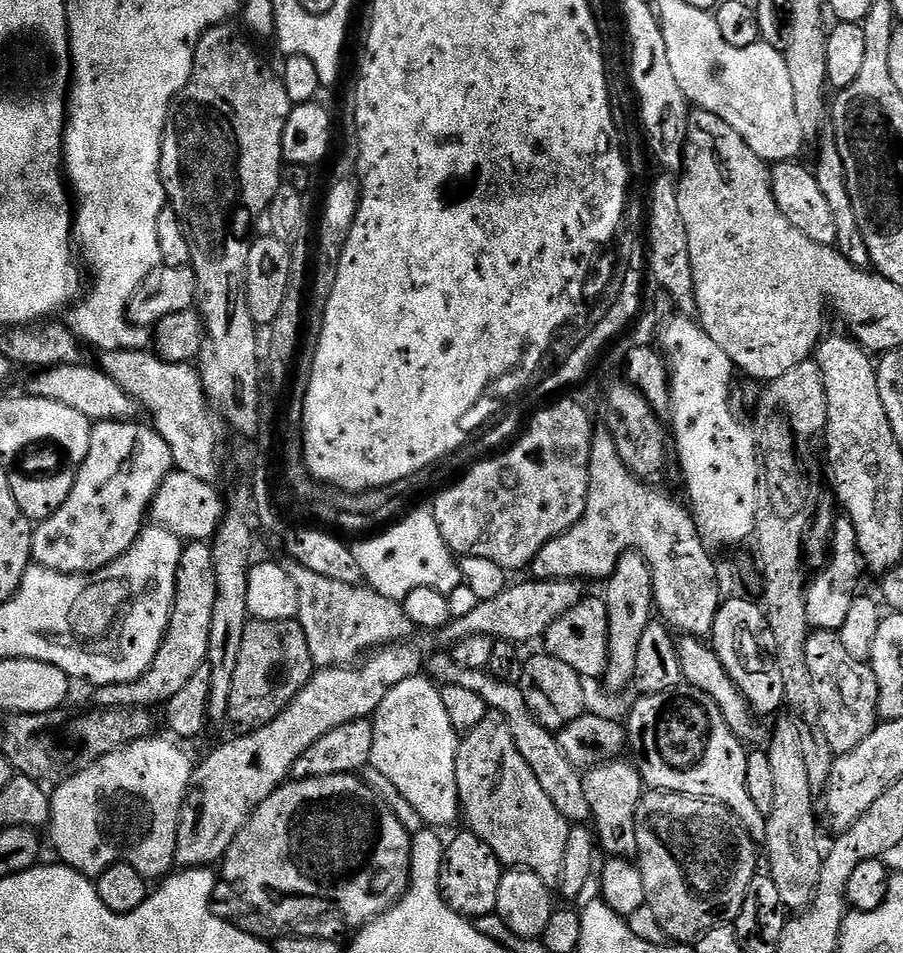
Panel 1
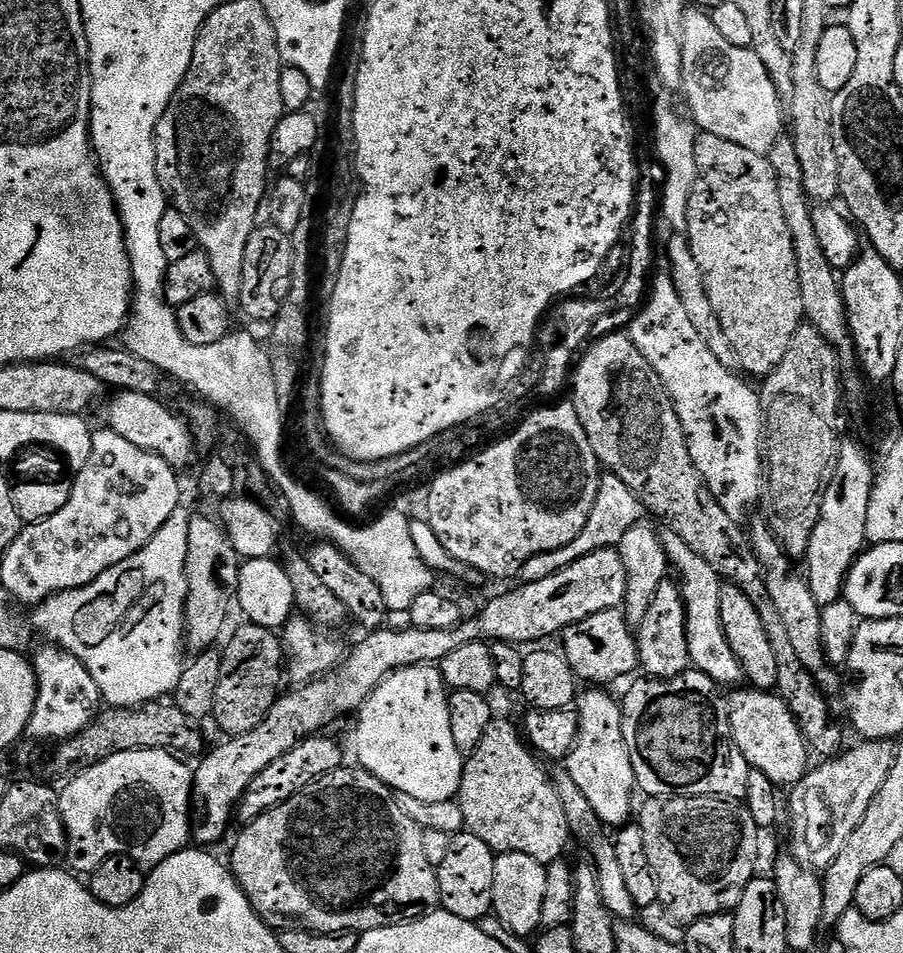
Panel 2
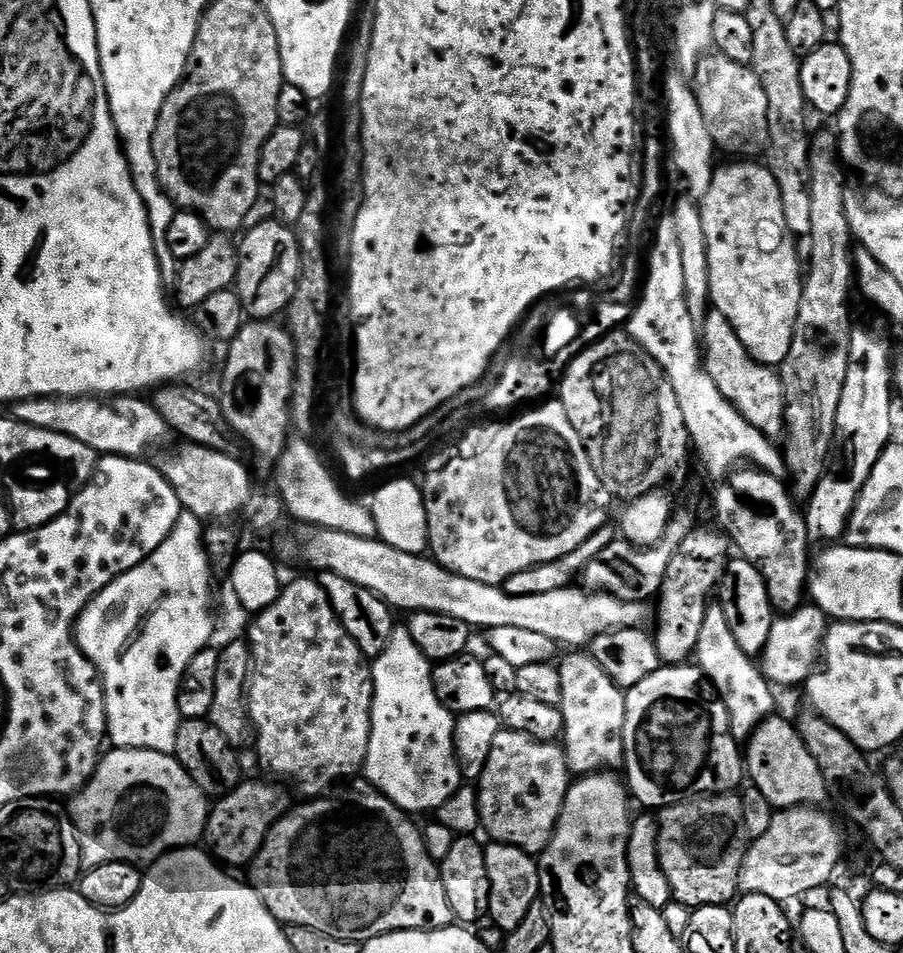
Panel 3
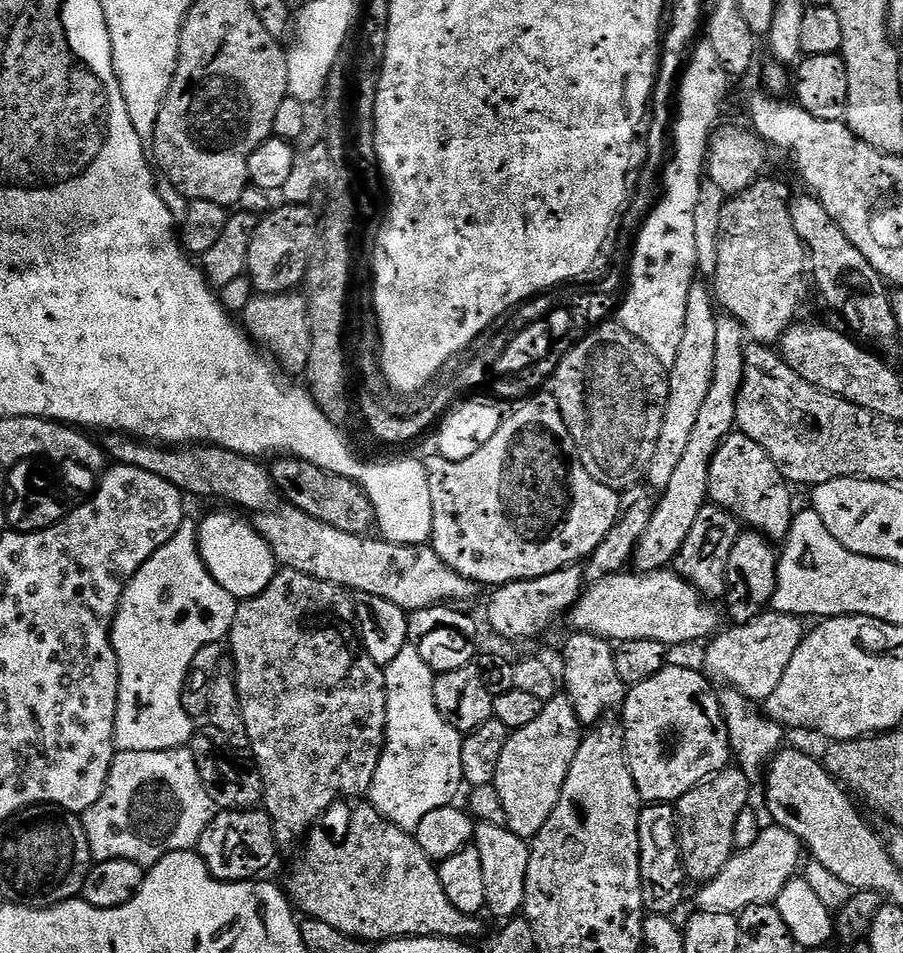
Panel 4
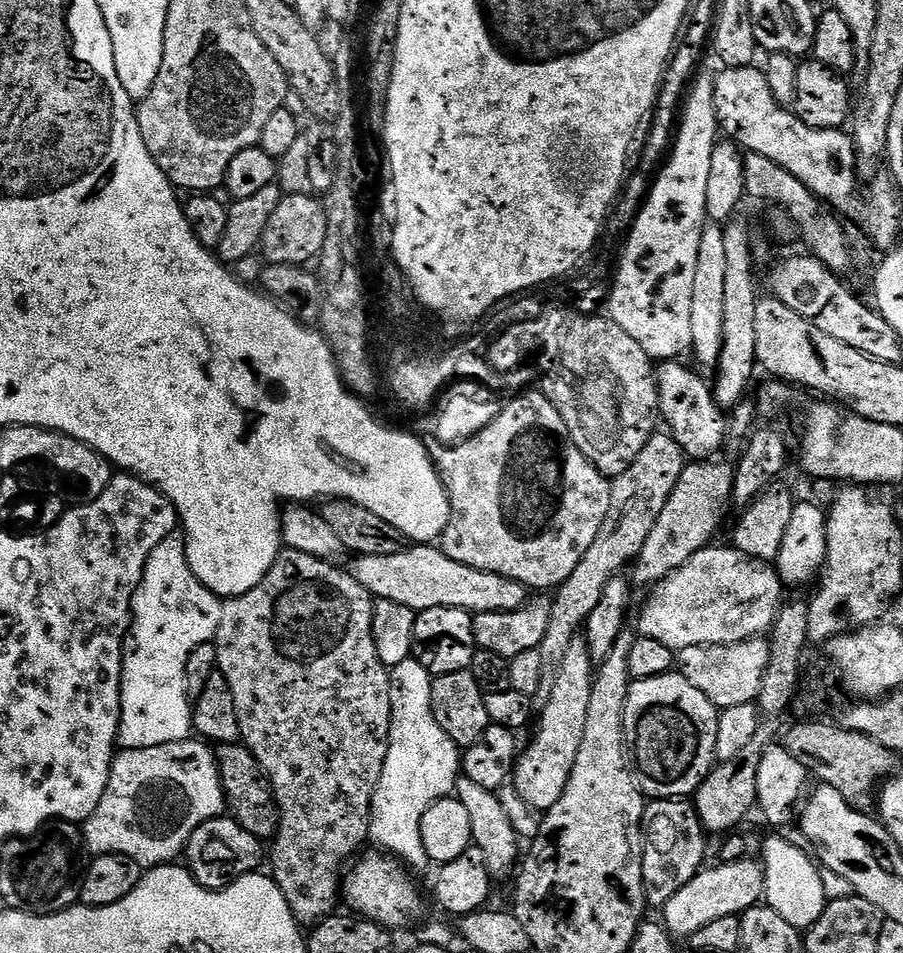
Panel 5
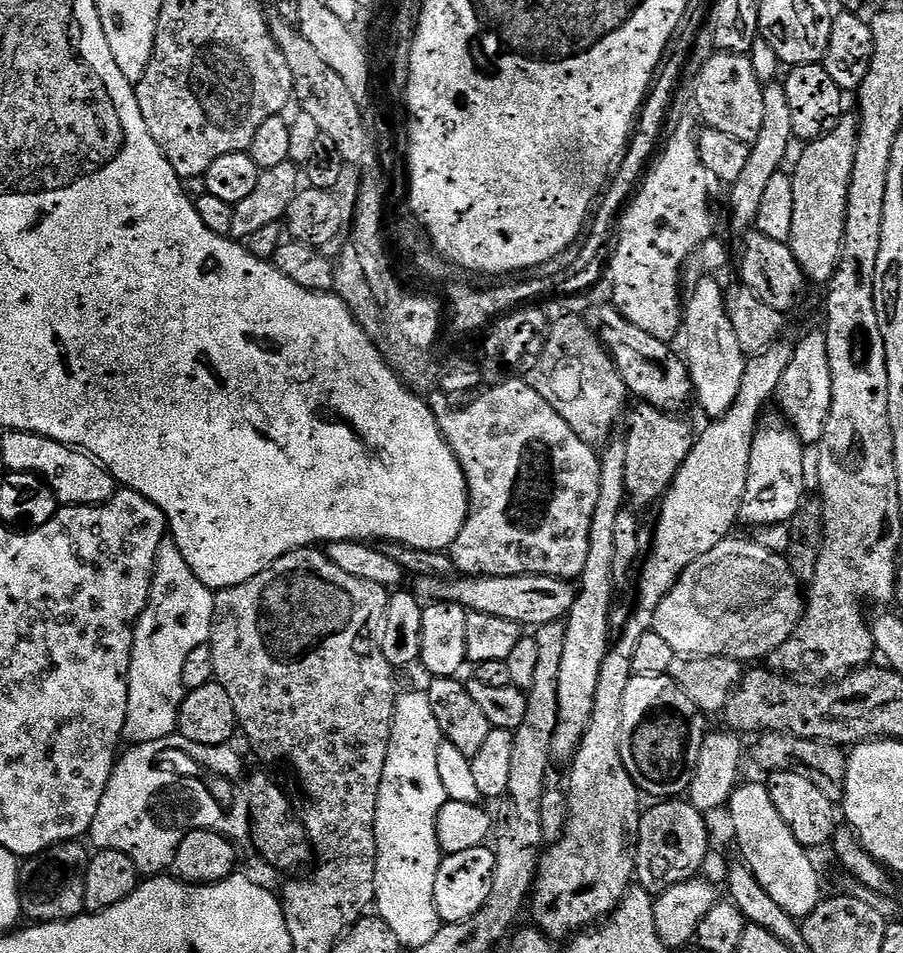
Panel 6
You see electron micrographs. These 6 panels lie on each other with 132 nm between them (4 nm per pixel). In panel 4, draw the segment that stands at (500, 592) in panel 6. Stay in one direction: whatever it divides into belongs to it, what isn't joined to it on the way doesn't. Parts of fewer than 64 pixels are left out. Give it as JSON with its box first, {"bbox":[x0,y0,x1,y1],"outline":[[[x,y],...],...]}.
{"bbox":[254,506,478,614],"outline":[[[280,506],[275,510],[259,513],[255,517],[254,527],[270,546],[277,565],[310,574],[322,582],[336,584],[352,594],[361,592],[377,596],[386,602],[394,602],[394,606],[403,608],[409,614],[423,608],[440,606],[445,602],[472,600],[478,592],[478,586],[473,580],[462,578],[462,574],[450,570],[450,566],[446,566],[446,562],[442,562],[442,558],[438,558],[436,551],[428,544],[392,544],[383,538],[368,540],[372,538],[367,535],[346,534],[346,530],[334,530],[334,526],[326,526],[326,522],[318,522],[318,518],[310,518],[310,514],[291,506]]]}

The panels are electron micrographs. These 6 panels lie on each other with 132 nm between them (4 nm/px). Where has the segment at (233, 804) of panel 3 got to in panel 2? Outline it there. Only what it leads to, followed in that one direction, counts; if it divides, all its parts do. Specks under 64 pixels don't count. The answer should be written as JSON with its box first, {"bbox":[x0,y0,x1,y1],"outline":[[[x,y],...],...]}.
{"bbox":[238,734,344,822],"outline":[[[317,734],[301,740],[282,758],[278,758],[278,762],[270,762],[270,766],[266,766],[266,770],[262,770],[262,774],[258,774],[254,782],[250,782],[238,805],[239,819],[241,816],[241,821],[244,822],[257,820],[263,812],[282,806],[282,802],[294,798],[294,794],[310,787],[313,782],[322,779],[326,774],[338,771],[344,763],[343,750],[328,737],[328,734]]]}

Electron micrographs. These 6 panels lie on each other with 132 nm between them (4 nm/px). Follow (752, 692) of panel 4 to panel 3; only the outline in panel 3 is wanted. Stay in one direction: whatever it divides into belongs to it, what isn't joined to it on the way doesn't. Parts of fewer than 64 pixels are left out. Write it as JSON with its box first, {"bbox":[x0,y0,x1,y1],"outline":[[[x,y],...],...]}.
{"bbox":[758,602,829,688],"outline":[[[811,602],[791,614],[777,615],[770,626],[770,638],[766,638],[764,650],[758,657],[758,667],[764,677],[773,685],[781,684],[784,688],[791,684],[803,685],[821,659],[824,636],[829,627],[829,617]]]}

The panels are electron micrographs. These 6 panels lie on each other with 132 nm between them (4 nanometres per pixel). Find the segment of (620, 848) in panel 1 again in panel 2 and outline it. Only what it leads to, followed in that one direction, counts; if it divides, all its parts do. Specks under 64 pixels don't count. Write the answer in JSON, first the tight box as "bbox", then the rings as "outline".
{"bbox":[566,686,638,830],"outline":[[[592,686],[589,692],[581,691],[576,697],[575,711],[580,717],[580,733],[572,753],[568,755],[566,767],[570,778],[574,778],[578,790],[590,802],[594,814],[598,814],[601,824],[612,830],[619,830],[633,819],[632,795],[638,789],[634,778],[634,762],[630,762],[630,750],[622,730],[624,709],[621,701],[607,696],[607,691]]]}

